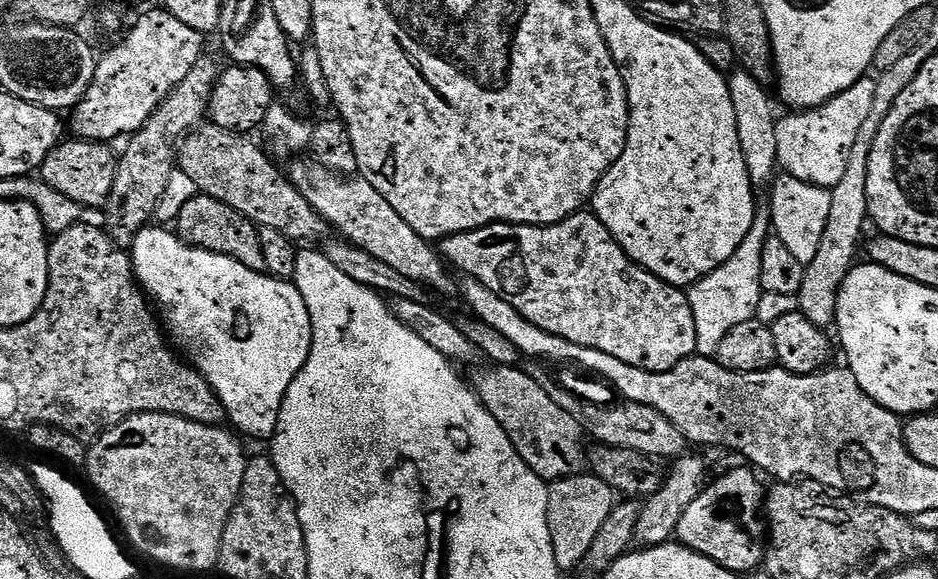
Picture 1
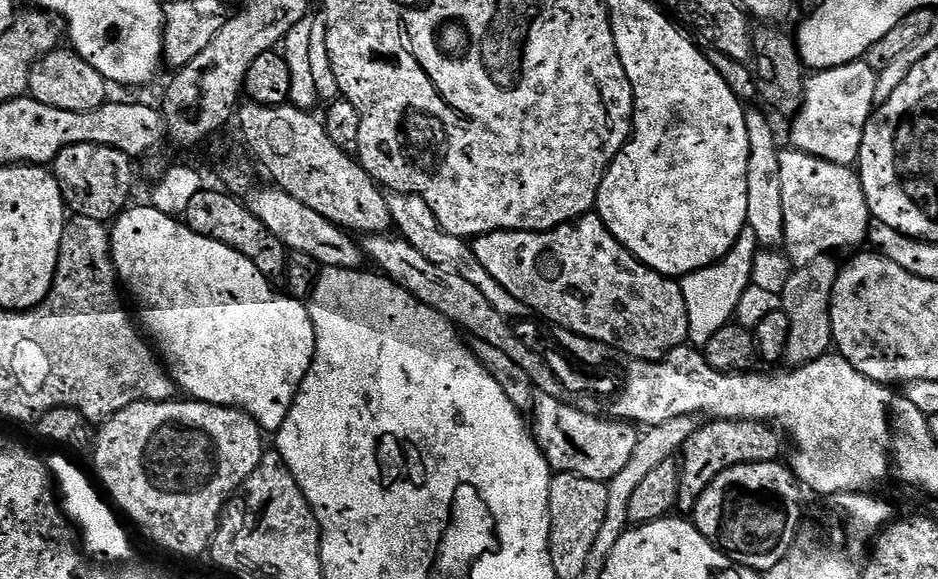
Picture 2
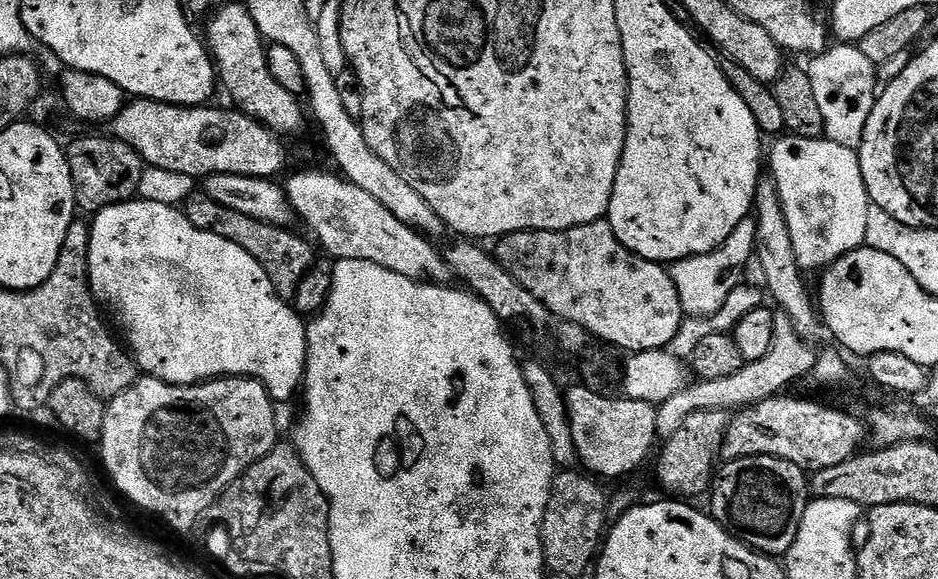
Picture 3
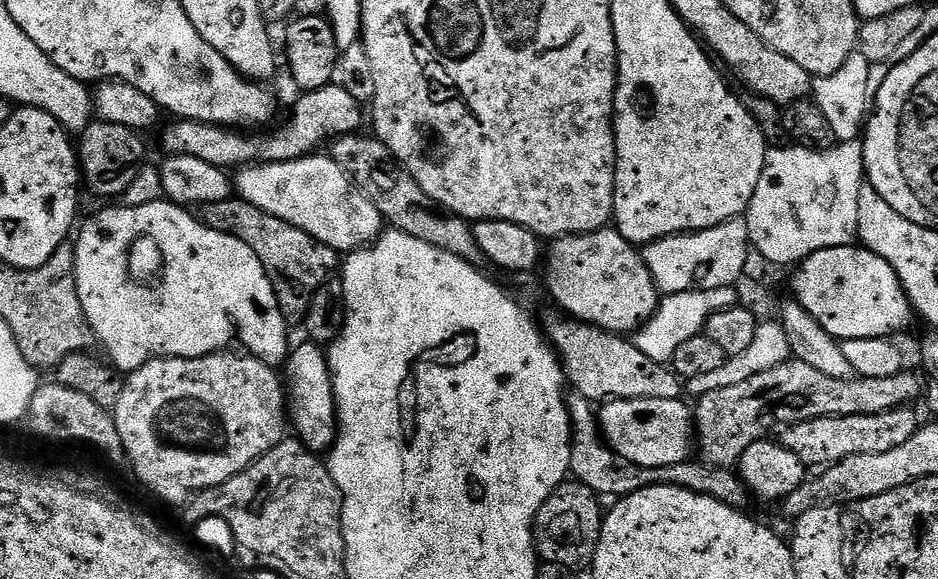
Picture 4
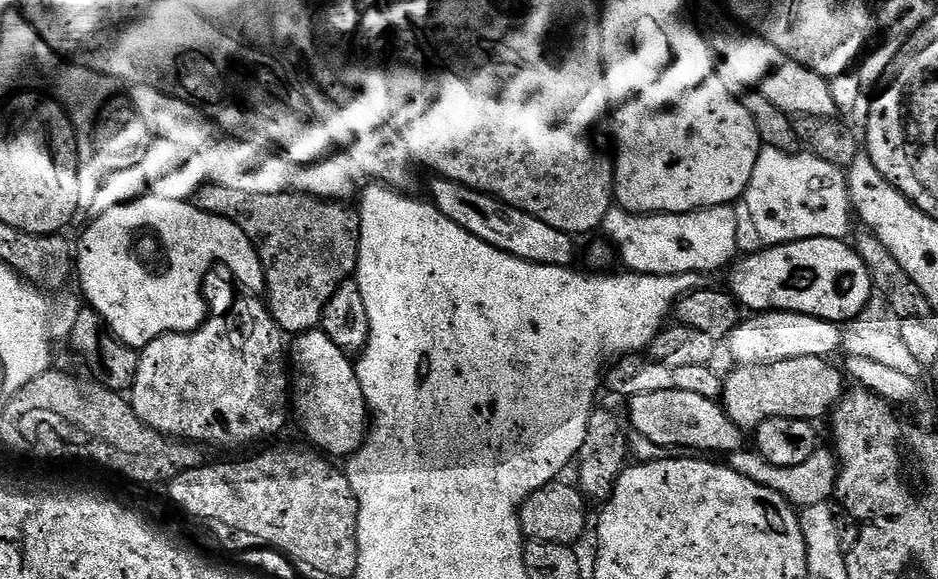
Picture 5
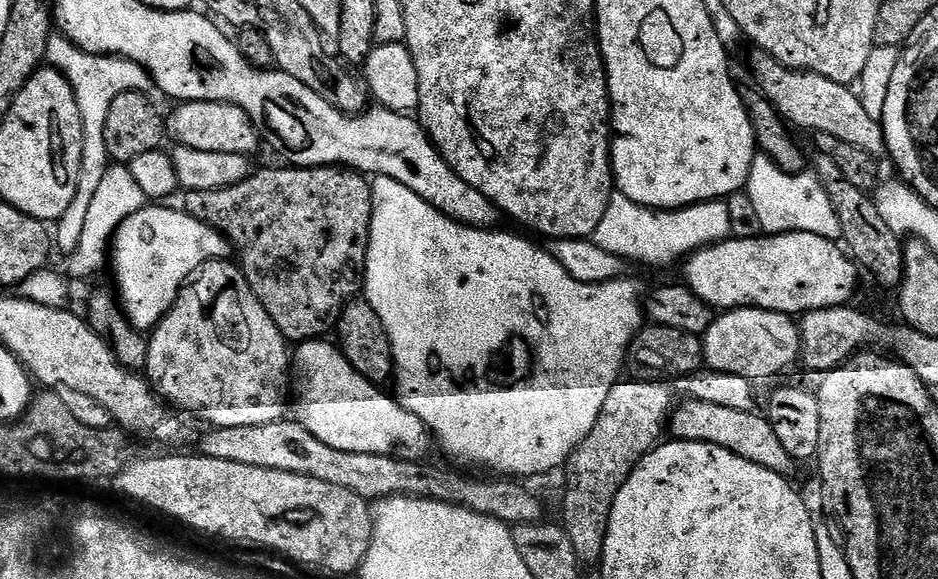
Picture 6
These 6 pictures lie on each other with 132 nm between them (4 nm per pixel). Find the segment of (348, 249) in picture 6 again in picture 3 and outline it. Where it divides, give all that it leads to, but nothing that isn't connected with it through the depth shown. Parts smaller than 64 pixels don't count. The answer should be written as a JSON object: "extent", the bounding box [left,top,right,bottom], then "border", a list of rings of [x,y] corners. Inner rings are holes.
{"extent":[182,190,318,301],"border":[[[203,190],[193,191],[192,195],[184,201],[182,211],[184,217],[198,230],[206,230],[210,234],[218,234],[218,238],[226,238],[230,242],[234,242],[234,246],[242,246],[242,250],[246,250],[246,254],[250,254],[264,267],[270,282],[274,286],[276,295],[282,300],[295,301],[298,288],[304,276],[312,268],[313,264],[317,263],[318,256],[312,253],[311,246],[298,233],[292,232],[293,230],[288,228],[279,228],[273,224],[258,222],[254,218],[248,217],[247,214],[238,214],[238,210],[230,210],[230,206],[218,206],[218,202],[214,202],[214,198],[207,196]]]}

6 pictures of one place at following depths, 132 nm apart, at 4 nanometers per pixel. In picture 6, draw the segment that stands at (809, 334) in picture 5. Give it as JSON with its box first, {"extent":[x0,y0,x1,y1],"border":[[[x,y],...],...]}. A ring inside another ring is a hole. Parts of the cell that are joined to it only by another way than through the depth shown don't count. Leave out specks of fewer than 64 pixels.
{"extent":[702,308,800,382],"border":[[[734,308],[717,315],[712,325],[705,330],[702,343],[704,345],[704,362],[711,371],[738,374],[753,382],[768,380],[779,374],[783,368],[797,363],[800,355],[800,330],[797,321],[783,312],[767,312],[761,308]]]}

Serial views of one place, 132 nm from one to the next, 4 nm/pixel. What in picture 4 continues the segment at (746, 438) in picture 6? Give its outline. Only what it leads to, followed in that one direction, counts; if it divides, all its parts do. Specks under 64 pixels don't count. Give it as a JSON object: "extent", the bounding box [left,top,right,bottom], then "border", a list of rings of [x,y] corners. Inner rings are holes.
{"extent":[599,398,694,468],"border":[[[634,398],[633,400],[610,400],[599,409],[599,432],[605,444],[622,459],[636,463],[638,467],[658,468],[672,466],[689,459],[692,452],[692,428],[694,429],[694,412],[684,405],[683,399]]]}

